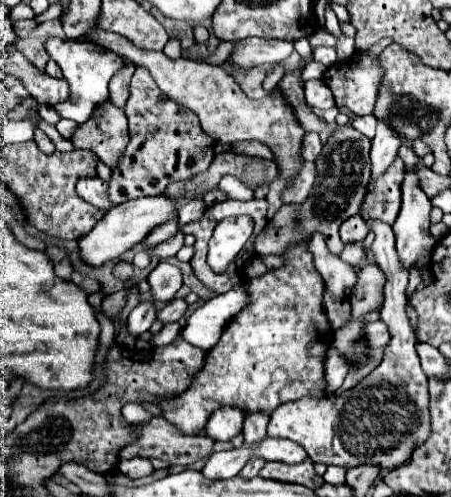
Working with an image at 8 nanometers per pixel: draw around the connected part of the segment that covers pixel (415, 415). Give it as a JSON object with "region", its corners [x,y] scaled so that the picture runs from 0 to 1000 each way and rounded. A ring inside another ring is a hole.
{"region":[[[820,441],[816,449],[834,473],[820,501],[860,561],[851,586],[851,626],[843,626],[843,638],[860,654],[860,666],[869,666],[869,682],[851,706],[851,722],[838,742],[829,742],[785,783],[749,799],[674,799],[665,807],[616,815],[599,831],[594,879],[656,887],[701,932],[754,936],[767,944],[829,932],[847,944],[874,944],[891,936],[914,915],[914,907],[953,875],[949,759],[931,738],[922,678],[900,634],[896,586],[905,573],[905,545],[887,537],[874,501],[869,457],[843,441]]]}

